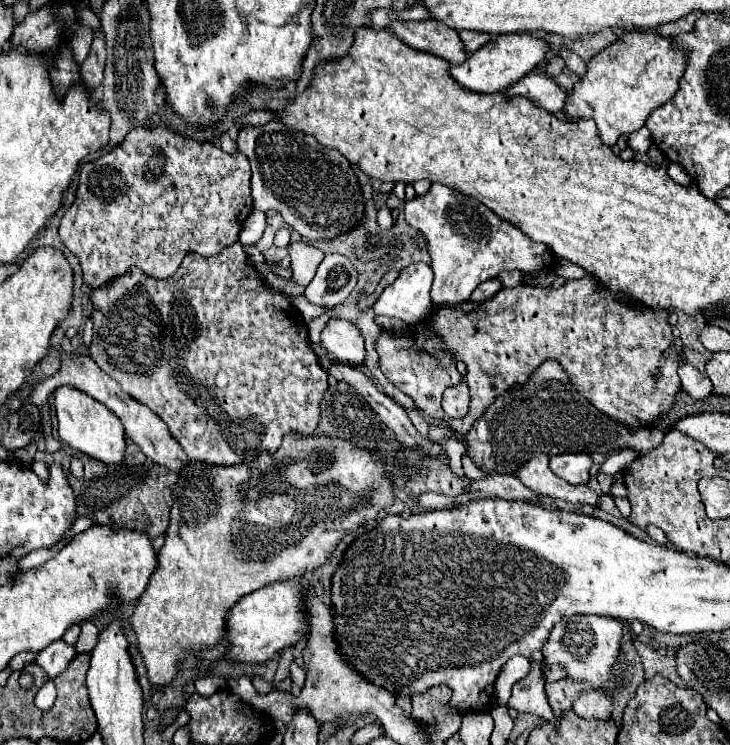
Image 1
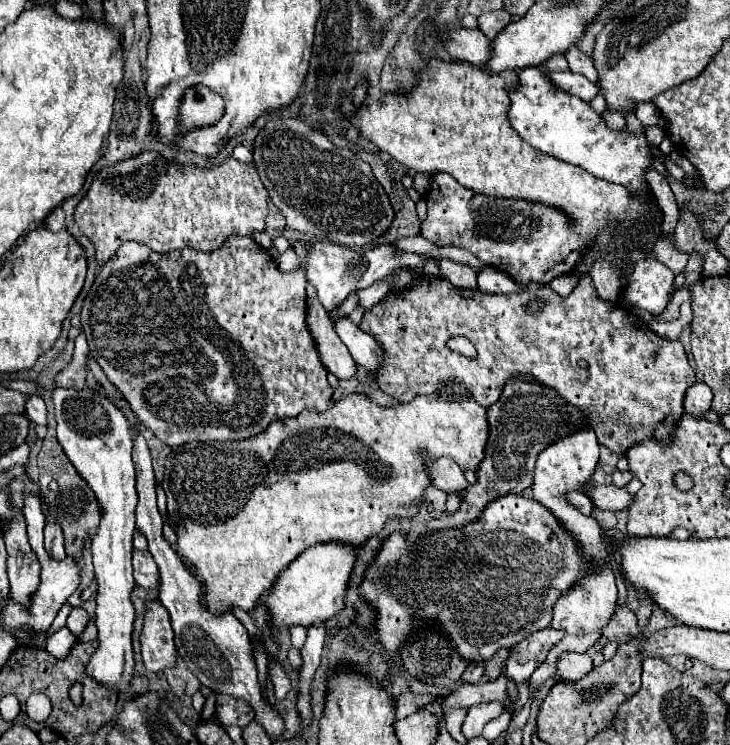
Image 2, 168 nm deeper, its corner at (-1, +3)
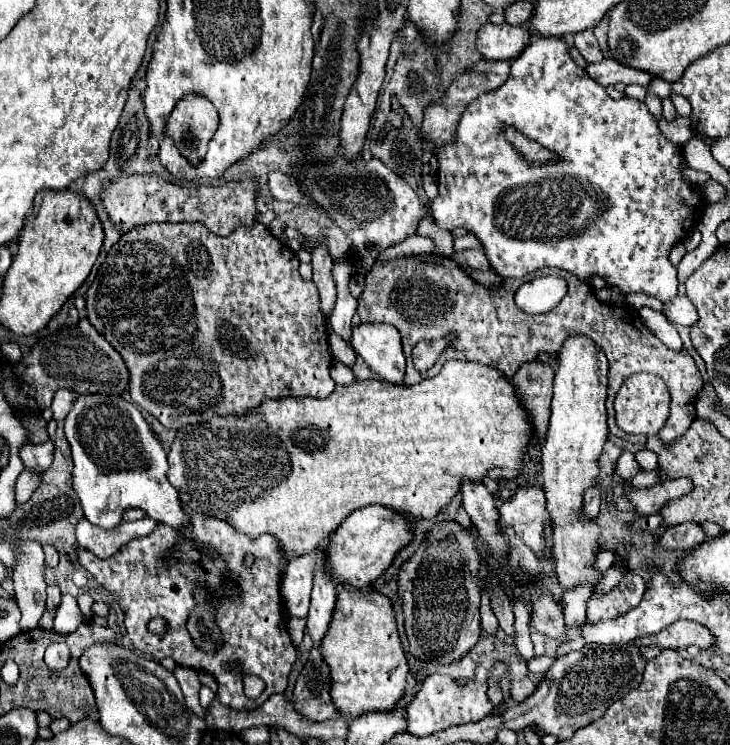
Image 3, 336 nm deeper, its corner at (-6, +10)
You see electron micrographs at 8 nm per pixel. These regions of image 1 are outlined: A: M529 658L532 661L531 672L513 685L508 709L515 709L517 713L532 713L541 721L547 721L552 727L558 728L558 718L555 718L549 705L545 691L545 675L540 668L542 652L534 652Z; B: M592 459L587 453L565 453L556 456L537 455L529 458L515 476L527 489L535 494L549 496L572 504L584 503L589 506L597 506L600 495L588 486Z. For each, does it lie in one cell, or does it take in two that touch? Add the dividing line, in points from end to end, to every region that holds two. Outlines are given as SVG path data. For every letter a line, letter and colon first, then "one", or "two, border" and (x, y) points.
A: one
B: two, border (550, 456), (550, 468), (562, 479), (572, 485), (587, 485)

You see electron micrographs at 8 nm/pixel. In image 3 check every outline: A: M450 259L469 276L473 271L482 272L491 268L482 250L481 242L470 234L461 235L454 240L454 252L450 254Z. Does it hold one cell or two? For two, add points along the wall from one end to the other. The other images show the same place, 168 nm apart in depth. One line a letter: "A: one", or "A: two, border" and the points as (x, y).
A: two, border (481, 249), (467, 249), (454, 250)

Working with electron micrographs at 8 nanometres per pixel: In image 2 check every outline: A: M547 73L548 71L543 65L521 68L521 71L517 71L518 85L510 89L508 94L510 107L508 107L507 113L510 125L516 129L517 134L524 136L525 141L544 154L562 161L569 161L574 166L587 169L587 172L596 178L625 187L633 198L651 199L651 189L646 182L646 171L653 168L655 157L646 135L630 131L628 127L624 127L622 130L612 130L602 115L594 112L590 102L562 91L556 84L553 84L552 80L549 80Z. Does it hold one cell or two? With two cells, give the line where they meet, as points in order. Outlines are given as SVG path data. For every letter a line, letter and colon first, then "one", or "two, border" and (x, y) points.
A: one

